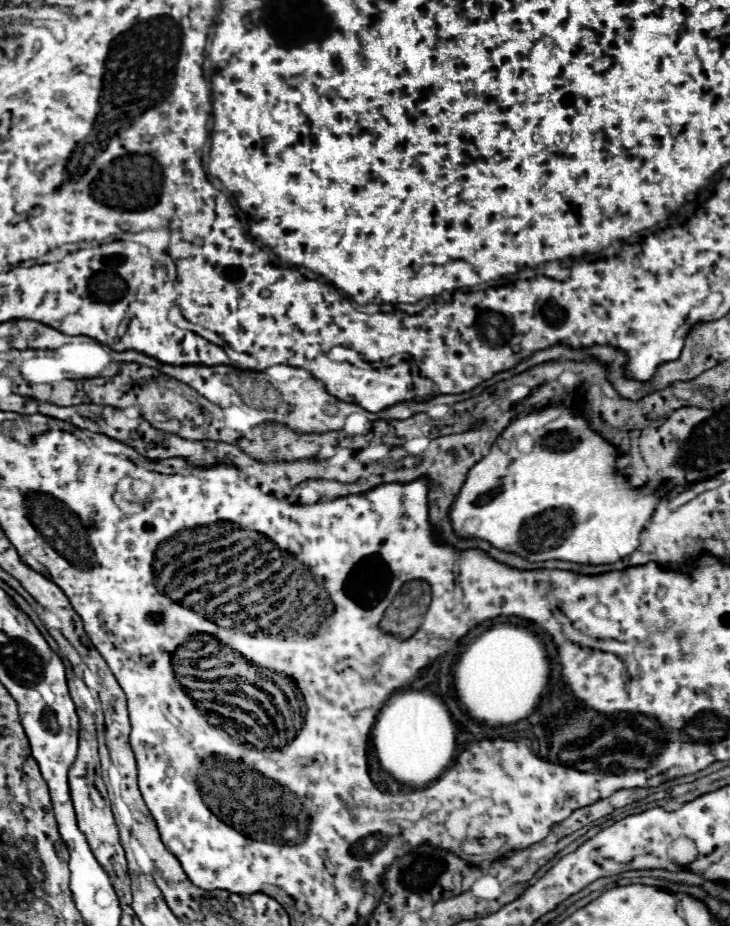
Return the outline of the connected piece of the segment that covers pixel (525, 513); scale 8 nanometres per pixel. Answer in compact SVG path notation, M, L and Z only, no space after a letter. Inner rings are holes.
M548 405L544 409L524 413L524 415L516 417L506 431L502 431L502 435L496 439L496 443L492 445L492 449L488 451L488 455L482 457L472 467L472 471L468 471L466 481L464 481L464 485L460 489L460 495L454 499L452 511L448 513L448 517L452 521L452 527L456 531L456 535L462 537L462 539L482 539L482 541L488 541L496 549L520 555L526 561L556 559L556 561L570 561L570 563L578 563L578 565L612 565L612 563L620 561L622 557L630 555L638 547L638 535L640 535L640 531L644 529L644 525L648 523L648 519L656 511L660 499L664 497L664 489L660 485L654 487L650 493L642 491L640 487L632 487L630 479L624 477L616 469L616 455L618 453L616 453L616 449L610 443L606 443L598 433L594 433L594 431L588 429L586 419L574 417L574 405Z

